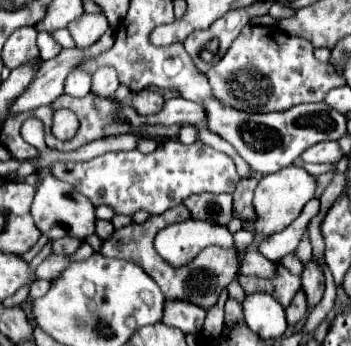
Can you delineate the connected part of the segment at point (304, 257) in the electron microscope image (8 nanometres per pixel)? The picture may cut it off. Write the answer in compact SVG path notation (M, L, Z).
M304 234L304 238L300 240L298 248L294 250L294 254L300 258L302 264L310 262L310 258L312 258L312 246L310 246L310 240L308 240L308 234Z

